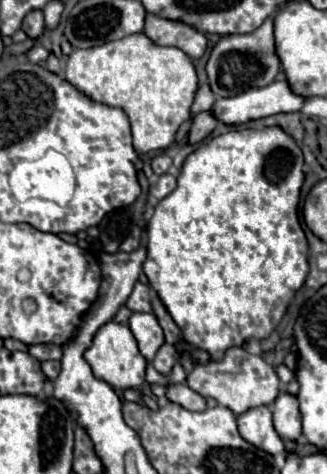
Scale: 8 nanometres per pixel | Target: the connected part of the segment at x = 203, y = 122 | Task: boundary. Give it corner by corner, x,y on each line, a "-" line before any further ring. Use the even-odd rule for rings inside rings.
210,112
198,114
198,116
194,118
192,130
190,130
190,134
188,134
188,142
190,142
190,144
202,142
206,136
210,136
210,132
216,128
216,124
218,124
218,120
214,120
214,118
210,116

